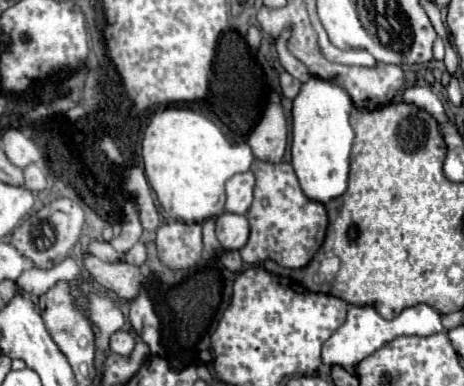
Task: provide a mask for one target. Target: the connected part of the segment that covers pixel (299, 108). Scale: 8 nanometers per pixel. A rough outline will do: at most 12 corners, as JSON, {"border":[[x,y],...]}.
{"border":[[317,77],[293,101],[293,169],[323,205],[347,191],[353,101]]}

